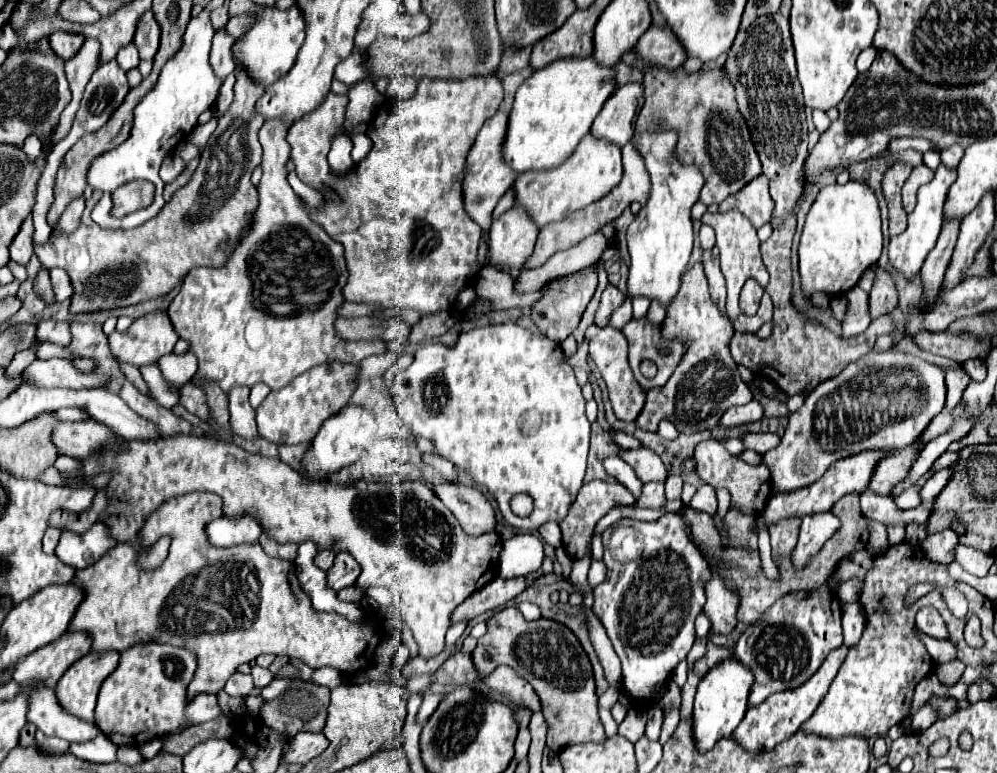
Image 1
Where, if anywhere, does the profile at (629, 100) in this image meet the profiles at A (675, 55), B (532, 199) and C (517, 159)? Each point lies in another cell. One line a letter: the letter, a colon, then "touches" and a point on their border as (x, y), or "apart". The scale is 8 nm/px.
A: apart
B: touches (605, 140)
C: touches (601, 108)

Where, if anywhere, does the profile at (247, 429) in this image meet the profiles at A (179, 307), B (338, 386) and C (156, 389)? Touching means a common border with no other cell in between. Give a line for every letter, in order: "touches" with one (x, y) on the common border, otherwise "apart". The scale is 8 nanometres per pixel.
A: touches (239, 386)
B: touches (257, 424)
C: apart

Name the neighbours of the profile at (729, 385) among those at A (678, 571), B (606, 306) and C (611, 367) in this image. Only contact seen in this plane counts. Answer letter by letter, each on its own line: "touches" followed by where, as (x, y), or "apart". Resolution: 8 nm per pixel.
A: apart
B: apart
C: touches (642, 407)

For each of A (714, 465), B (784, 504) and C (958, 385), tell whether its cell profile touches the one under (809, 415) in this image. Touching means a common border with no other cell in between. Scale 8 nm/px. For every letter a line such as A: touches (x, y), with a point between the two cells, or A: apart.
A: touches (769, 473)
B: touches (831, 465)
C: touches (945, 387)

